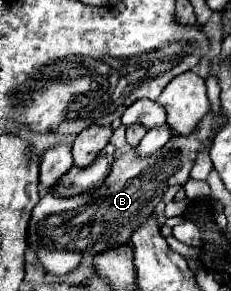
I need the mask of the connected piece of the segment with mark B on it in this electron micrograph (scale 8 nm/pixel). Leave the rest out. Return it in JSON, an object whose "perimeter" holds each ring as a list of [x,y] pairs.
{"perimeter":[[[212,113],[202,119],[196,133],[170,139],[164,147],[170,155],[162,153],[162,159],[158,159],[158,155],[152,155],[152,159],[136,159],[136,153],[128,151],[112,163],[112,171],[100,187],[74,197],[46,193],[34,207],[28,225],[28,247],[36,251],[44,269],[54,275],[66,275],[76,269],[84,257],[96,257],[108,249],[132,245],[132,233],[152,217],[162,193],[170,185],[186,183],[192,159],[196,159],[198,149],[206,145],[204,141],[208,141],[210,131]]]}

